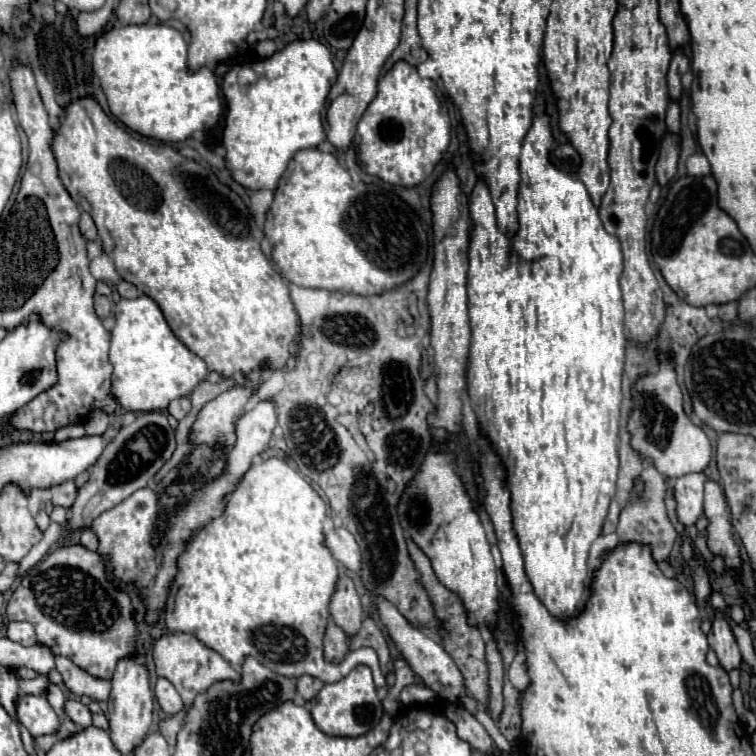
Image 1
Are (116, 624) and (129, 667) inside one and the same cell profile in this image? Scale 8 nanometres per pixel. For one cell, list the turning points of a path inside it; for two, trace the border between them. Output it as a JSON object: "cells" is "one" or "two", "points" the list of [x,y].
{"cells":"two","points":[[111,680],[113,678],[116,666],[119,664],[119,661],[122,661],[124,658],[134,657],[141,648]]}

